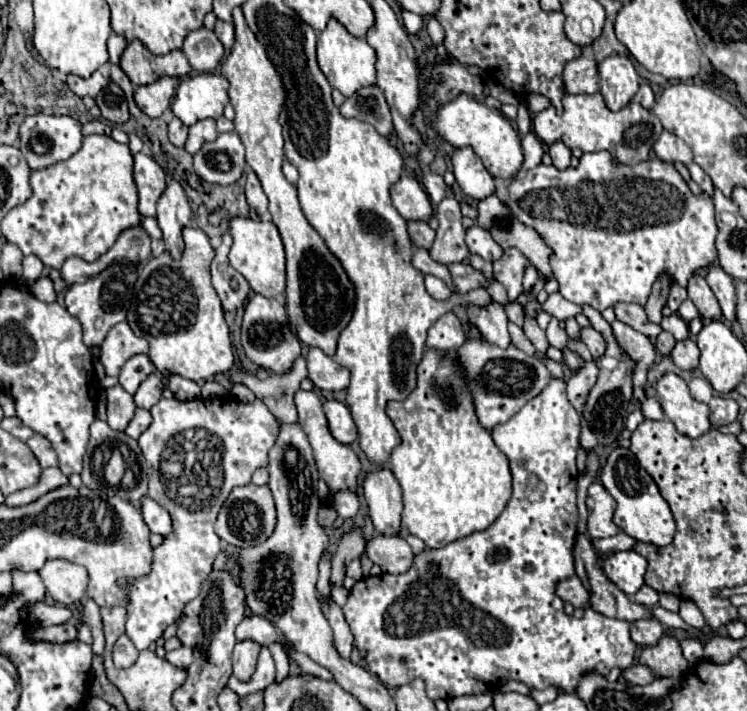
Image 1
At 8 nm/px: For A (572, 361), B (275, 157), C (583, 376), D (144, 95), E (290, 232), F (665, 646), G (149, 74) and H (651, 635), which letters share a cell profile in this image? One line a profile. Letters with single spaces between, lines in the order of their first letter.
A
B E
C
D
F
G
H

